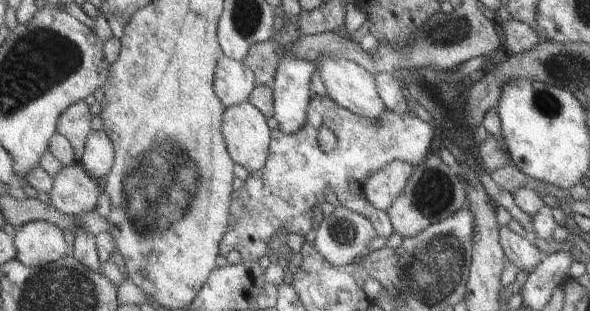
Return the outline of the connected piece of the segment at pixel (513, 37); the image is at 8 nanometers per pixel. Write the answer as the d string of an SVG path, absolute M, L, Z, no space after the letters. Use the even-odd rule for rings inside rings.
M517 19L498 21L498 31L504 35L504 48L509 53L527 52L541 42L537 32L528 24Z

